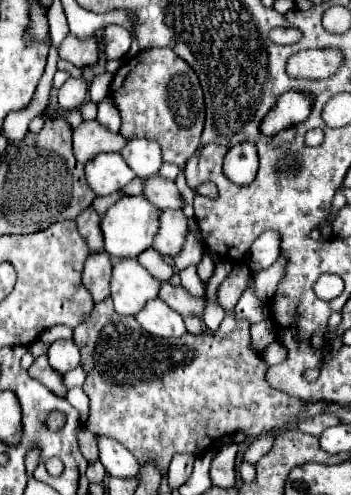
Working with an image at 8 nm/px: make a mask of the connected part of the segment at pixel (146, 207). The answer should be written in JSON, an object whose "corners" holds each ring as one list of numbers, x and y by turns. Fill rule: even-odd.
{"corners":[[122,196,116,200,100,222,106,252,114,258,136,258,142,250,152,246,152,238,158,230,158,216,160,210,156,210,156,206,152,206,144,196]]}

